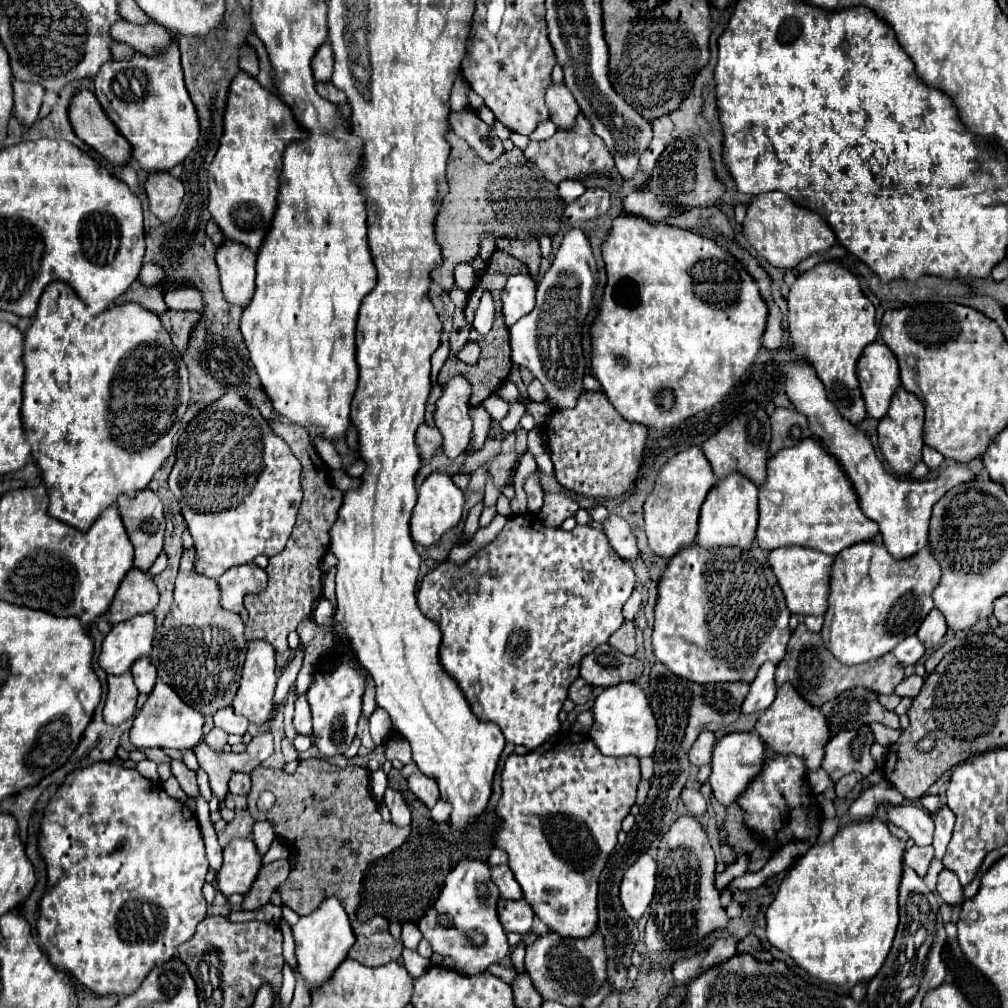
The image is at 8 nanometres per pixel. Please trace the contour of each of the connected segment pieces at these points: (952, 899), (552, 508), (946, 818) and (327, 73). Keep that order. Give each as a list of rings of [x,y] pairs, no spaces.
[[[946,868],[938,876],[938,894],[950,906],[958,906],[964,902],[964,890],[958,882],[958,876]]]
[[[544,494],[544,506],[540,510],[542,524],[548,528],[558,528],[568,516],[574,516],[580,510],[580,506],[568,498],[566,494]]]
[[[944,804],[936,814],[934,814],[934,824],[936,824],[936,830],[934,830],[934,858],[940,860],[944,854],[946,854],[946,846],[950,842],[950,836],[952,836],[952,828],[954,828],[954,814],[952,810]]]
[[[324,42],[314,58],[312,58],[312,72],[314,72],[314,78],[318,82],[328,82],[332,78],[332,68],[334,68],[334,54],[332,54],[332,48],[328,42]]]

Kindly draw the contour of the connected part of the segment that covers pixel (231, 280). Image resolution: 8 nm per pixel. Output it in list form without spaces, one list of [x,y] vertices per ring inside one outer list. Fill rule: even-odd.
[[[226,240],[226,242],[216,252],[222,292],[228,302],[244,308],[246,304],[250,304],[250,298],[256,290],[254,286],[256,254],[238,242],[232,242],[232,240]]]

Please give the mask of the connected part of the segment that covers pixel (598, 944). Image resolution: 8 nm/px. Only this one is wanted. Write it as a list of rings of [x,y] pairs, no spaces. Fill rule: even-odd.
[[[548,932],[534,944],[526,946],[526,972],[544,1002],[554,1000],[558,1004],[582,1006],[582,1000],[586,996],[594,996],[606,982],[606,952],[602,934],[596,932],[590,938],[574,940]]]

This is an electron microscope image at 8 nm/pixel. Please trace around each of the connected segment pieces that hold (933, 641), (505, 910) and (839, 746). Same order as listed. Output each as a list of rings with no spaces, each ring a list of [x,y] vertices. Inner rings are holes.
[[[932,608],[930,614],[924,618],[922,626],[918,628],[916,636],[918,636],[918,640],[926,648],[936,648],[936,646],[940,646],[946,630],[948,630],[948,626],[946,626],[946,620],[942,618],[942,612],[936,610],[936,608]]]
[[[498,900],[498,918],[504,926],[506,932],[518,932],[518,934],[526,934],[532,928],[532,920],[534,920],[534,912],[532,908],[526,904],[526,900]]]
[[[868,724],[856,730],[840,732],[826,744],[822,768],[830,774],[834,782],[852,772],[868,776],[872,772],[872,758],[870,758],[872,744],[874,734]]]

